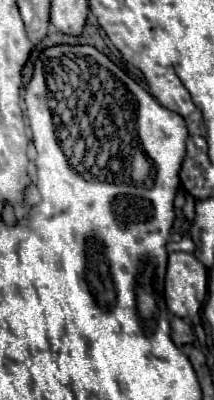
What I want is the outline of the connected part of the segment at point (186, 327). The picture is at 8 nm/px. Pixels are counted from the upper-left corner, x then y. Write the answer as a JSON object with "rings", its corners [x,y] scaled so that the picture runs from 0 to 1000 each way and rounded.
{"rings":[[[804,795],[794,805],[794,820],[804,820],[804,855],[822,865],[860,865],[860,860],[897,860],[907,855],[907,830],[888,820],[888,810],[850,795]]]}

